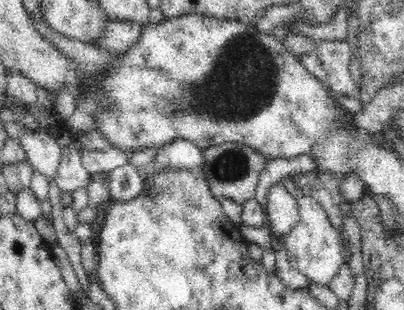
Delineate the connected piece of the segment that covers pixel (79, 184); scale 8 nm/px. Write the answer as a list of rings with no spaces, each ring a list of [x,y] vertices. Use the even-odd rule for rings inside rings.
[[[80,143],[65,147],[61,151],[61,160],[56,175],[56,183],[61,193],[74,193],[78,189],[84,189],[92,182],[91,174],[82,166]]]

